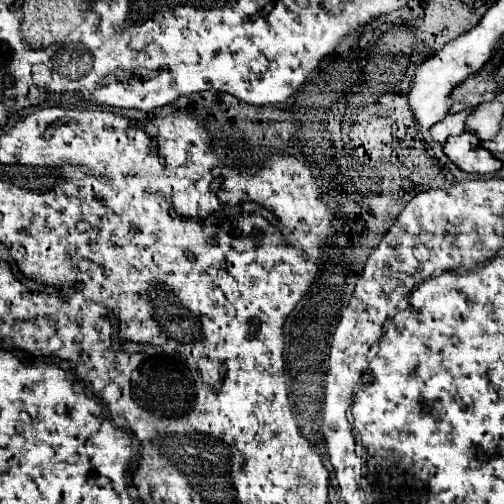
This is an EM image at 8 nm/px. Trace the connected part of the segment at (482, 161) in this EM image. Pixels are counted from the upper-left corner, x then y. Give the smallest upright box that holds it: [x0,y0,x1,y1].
[444,132,502,174]

